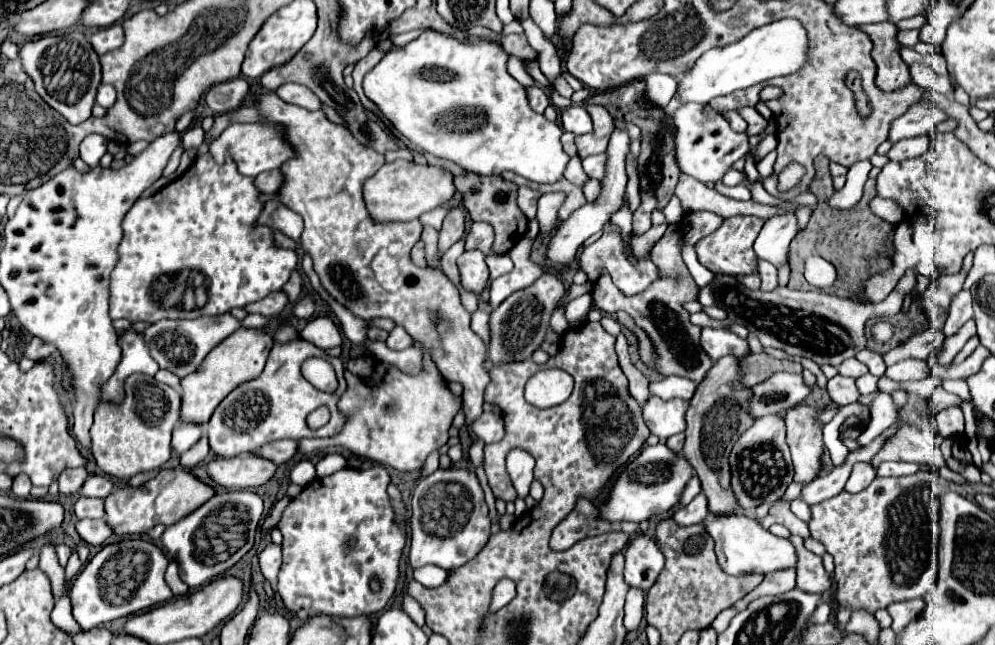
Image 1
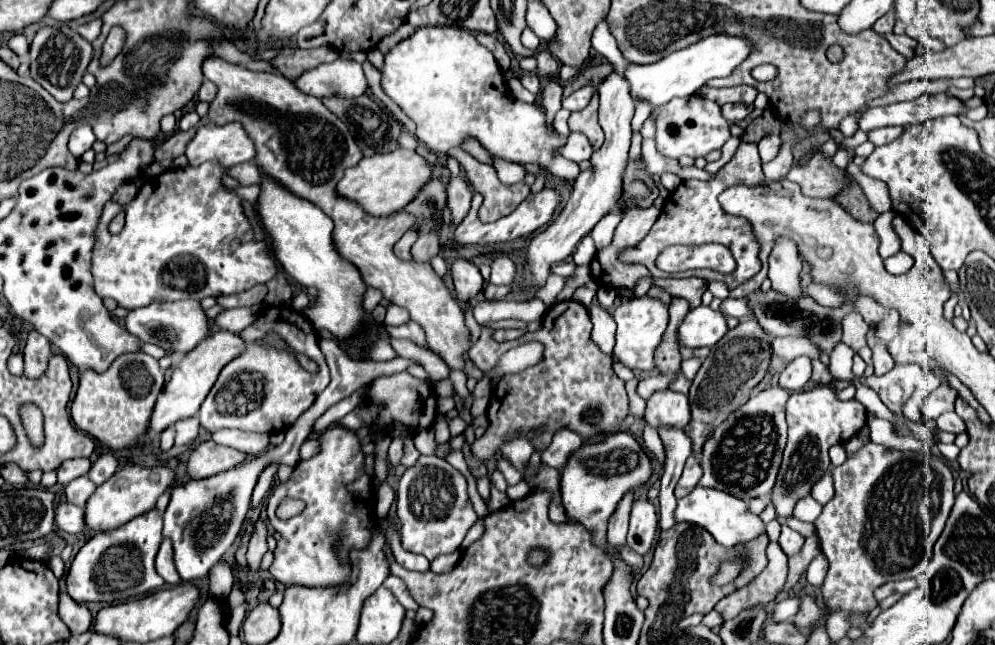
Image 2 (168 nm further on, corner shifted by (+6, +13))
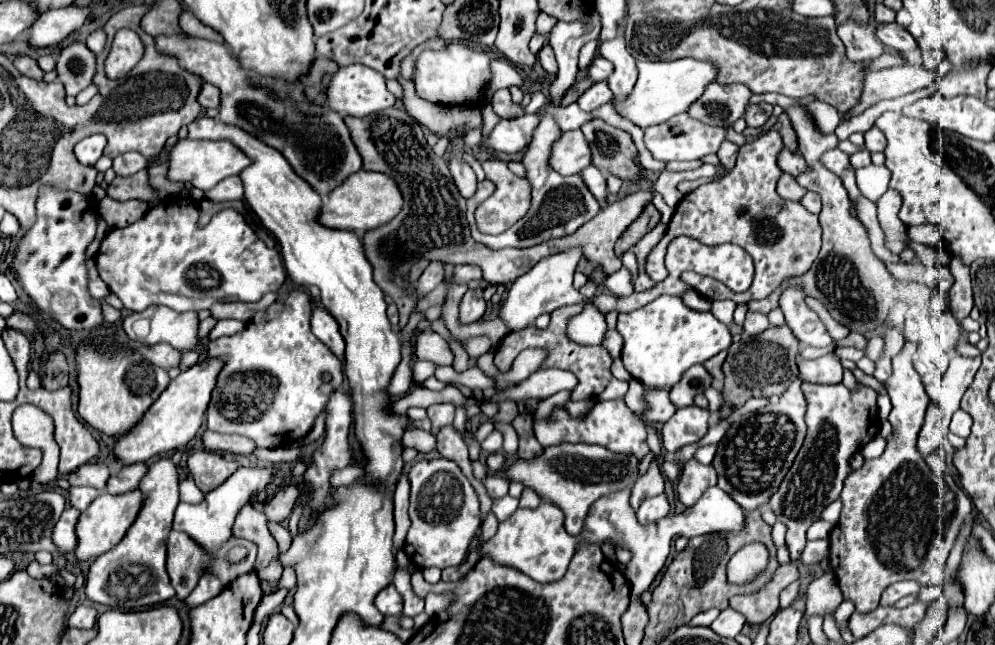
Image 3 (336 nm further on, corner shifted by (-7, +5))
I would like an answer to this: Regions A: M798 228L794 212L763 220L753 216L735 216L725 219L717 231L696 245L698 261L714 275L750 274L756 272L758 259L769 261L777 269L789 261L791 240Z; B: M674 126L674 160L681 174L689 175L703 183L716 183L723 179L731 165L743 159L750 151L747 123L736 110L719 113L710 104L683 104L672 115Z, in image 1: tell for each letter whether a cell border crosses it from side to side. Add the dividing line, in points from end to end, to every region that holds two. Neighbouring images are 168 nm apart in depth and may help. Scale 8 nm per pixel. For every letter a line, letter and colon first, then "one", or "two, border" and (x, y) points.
A: two, border (764, 220), (753, 243), (753, 252), (758, 258)
B: two, border (724, 114), (724, 118), (736, 132), (745, 133)

